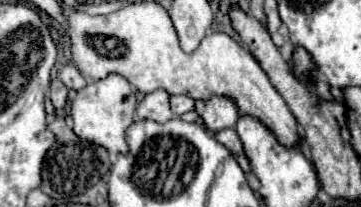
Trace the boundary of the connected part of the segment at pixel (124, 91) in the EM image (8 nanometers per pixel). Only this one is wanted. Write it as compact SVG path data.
M115 73L107 75L105 79L89 83L81 91L77 91L77 97L71 103L73 131L85 141L101 145L111 153L127 153L129 147L125 141L125 131L133 123L135 109L137 109L137 99L129 81Z

